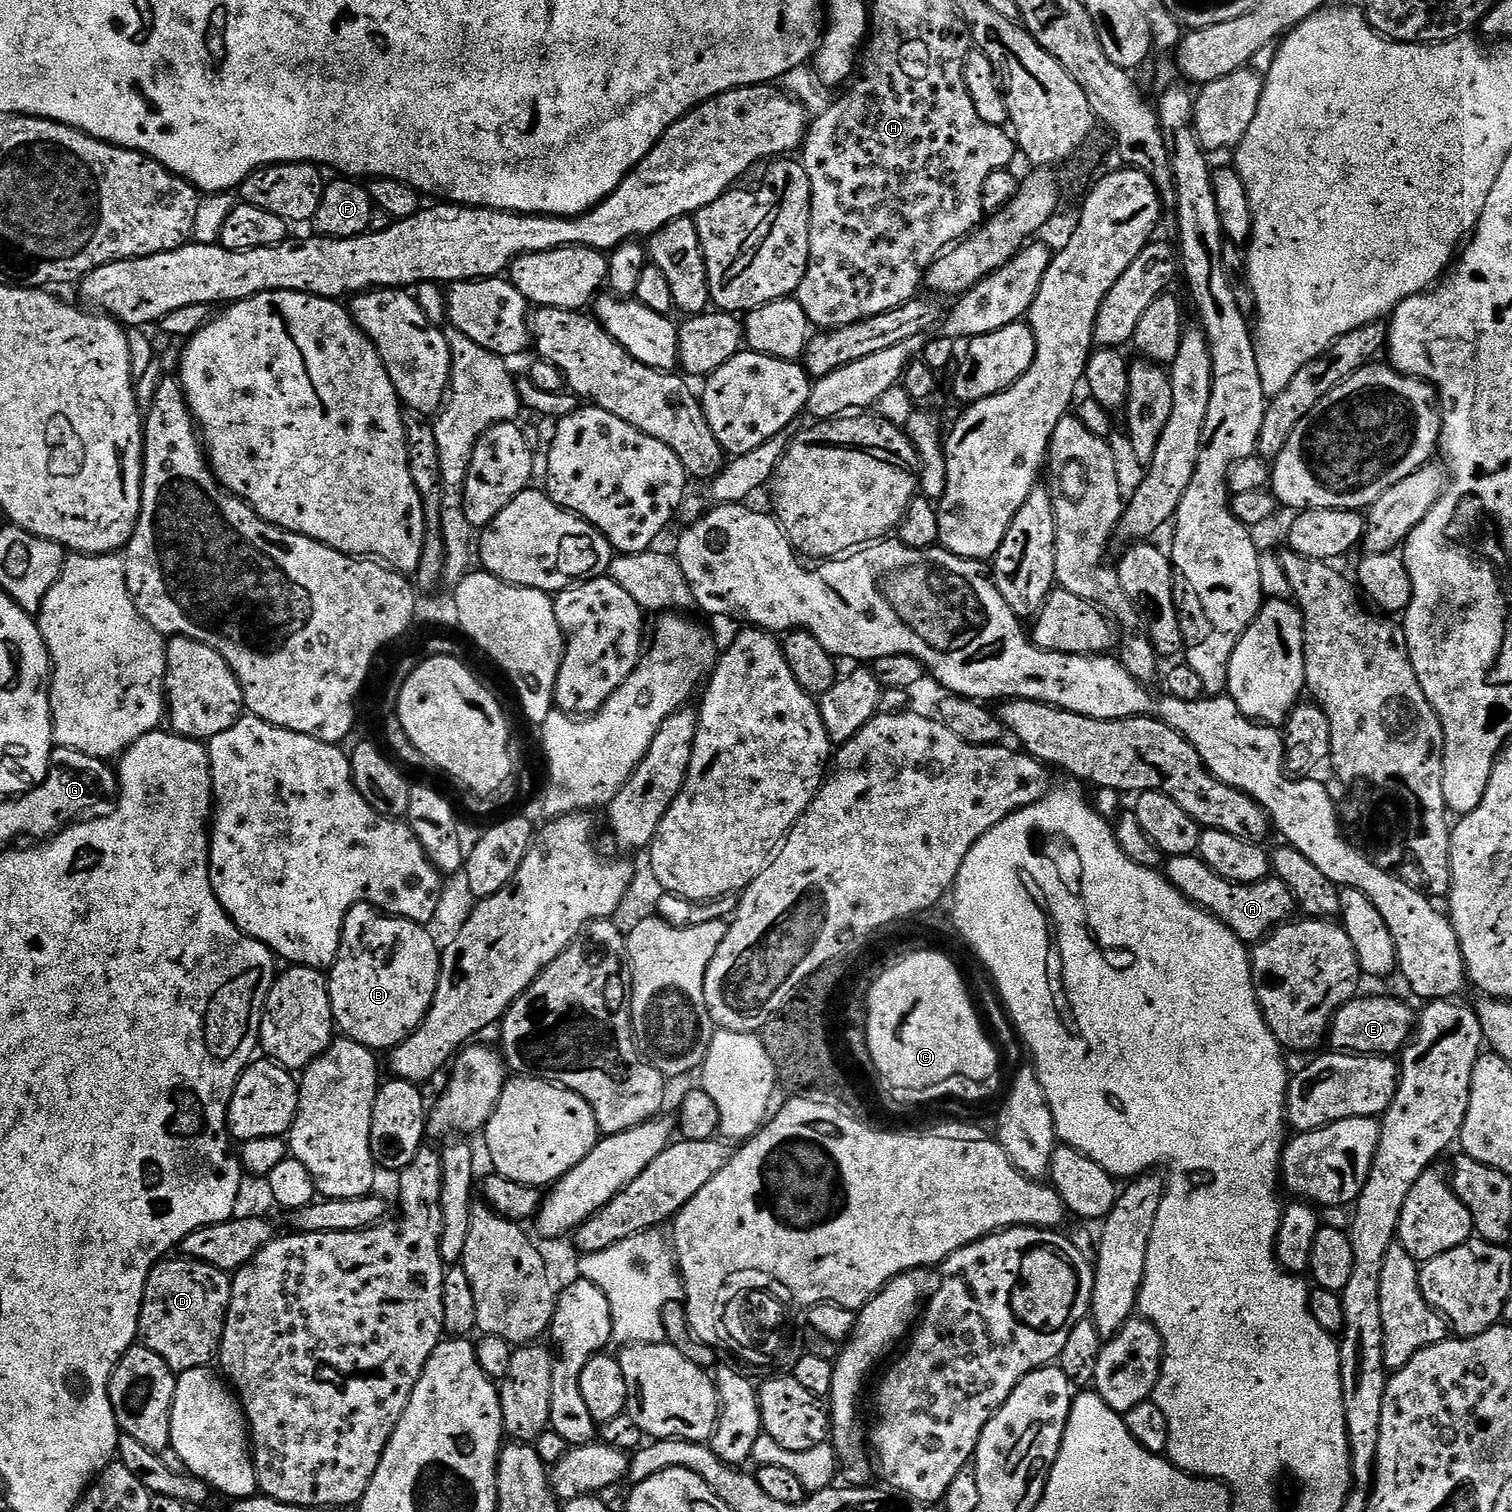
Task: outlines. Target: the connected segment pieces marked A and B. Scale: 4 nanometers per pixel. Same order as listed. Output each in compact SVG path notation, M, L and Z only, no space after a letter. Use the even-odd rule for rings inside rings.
M1196 854L1167 857L1162 872L1189 902L1218 917L1238 939L1248 946L1255 945L1277 926L1285 923L1293 915L1292 908L1294 912L1294 901L1286 882L1265 878L1253 884L1239 884L1222 878L1217 872L1210 870L1210 866L1206 866L1204 860Z
M367 902L356 904L348 911L348 917L344 920L344 931L340 933L340 949L336 960L332 963L327 973L328 989L330 990L330 1006L332 1007L332 1018L336 1021L336 1027L349 1040L356 1040L362 1046L373 1050L391 1050L397 1048L403 1040L408 1037L414 1029L426 1018L430 1006L434 1002L434 994L438 990L440 981L440 961L442 959L441 949L436 949L436 940L427 932L423 923L397 918L391 914L379 916L377 909Z

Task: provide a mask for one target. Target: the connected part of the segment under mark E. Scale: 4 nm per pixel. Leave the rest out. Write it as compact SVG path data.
M1362 996L1348 1000L1332 1015L1327 1043L1335 1051L1351 1052L1357 1056L1395 1057L1408 1043L1416 1027L1417 1013L1414 1008L1412 1012L1406 1001L1395 1000L1392 996Z

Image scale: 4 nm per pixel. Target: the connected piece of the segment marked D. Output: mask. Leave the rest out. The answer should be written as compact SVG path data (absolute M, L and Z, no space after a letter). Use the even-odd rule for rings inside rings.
M165 1258L148 1276L140 1311L139 1343L154 1350L179 1374L207 1368L219 1357L226 1314L230 1306L232 1276L212 1264L191 1258Z

